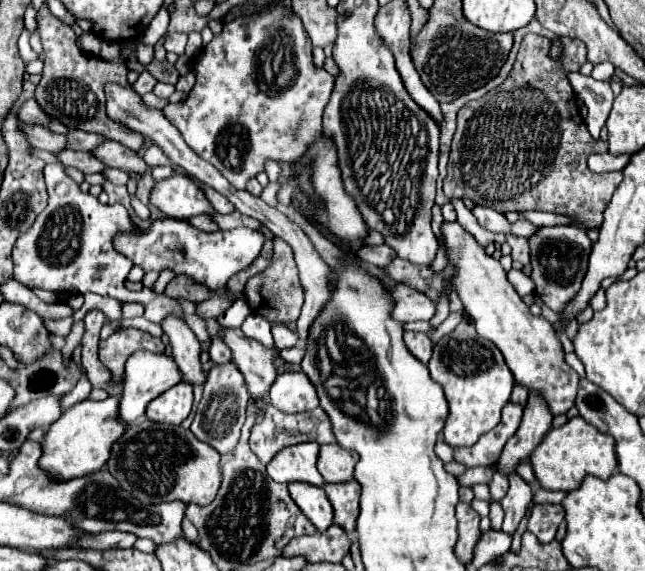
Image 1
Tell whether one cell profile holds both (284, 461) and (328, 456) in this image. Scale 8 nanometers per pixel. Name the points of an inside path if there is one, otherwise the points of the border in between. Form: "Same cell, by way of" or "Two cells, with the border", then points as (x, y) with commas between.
Two cells, with the border (320, 445), (316, 465), (319, 474), (321, 474), (321, 476), (323, 477), (324, 484)

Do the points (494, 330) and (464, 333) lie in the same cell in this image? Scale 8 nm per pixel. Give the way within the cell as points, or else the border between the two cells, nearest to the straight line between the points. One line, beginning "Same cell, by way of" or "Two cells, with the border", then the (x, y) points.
Two cells, with the border (466, 316), (473, 321), (477, 334), (491, 340), (499, 348), (509, 370), (513, 373), (516, 383)

